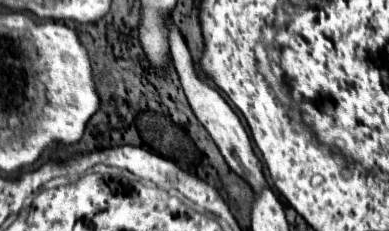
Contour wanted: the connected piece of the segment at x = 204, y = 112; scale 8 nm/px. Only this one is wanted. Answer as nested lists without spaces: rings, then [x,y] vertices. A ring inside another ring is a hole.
[[[172,18],[166,20],[166,28],[168,28],[168,44],[170,44],[170,54],[172,54],[172,62],[174,62],[174,68],[178,72],[178,78],[180,78],[180,84],[182,84],[182,90],[188,98],[188,104],[194,112],[194,116],[200,120],[200,124],[206,128],[206,132],[212,136],[212,140],[216,142],[220,154],[224,156],[226,164],[238,174],[242,176],[254,190],[260,190],[266,186],[266,180],[264,180],[264,174],[262,174],[262,166],[260,166],[260,160],[254,156],[252,152],[252,146],[250,146],[250,138],[246,134],[246,130],[242,128],[238,116],[234,114],[234,110],[226,104],[226,100],[208,84],[204,82],[196,68],[194,68],[194,62],[192,62],[192,56],[190,56],[190,50],[188,50],[188,44],[180,32],[180,28],[174,24]]]

